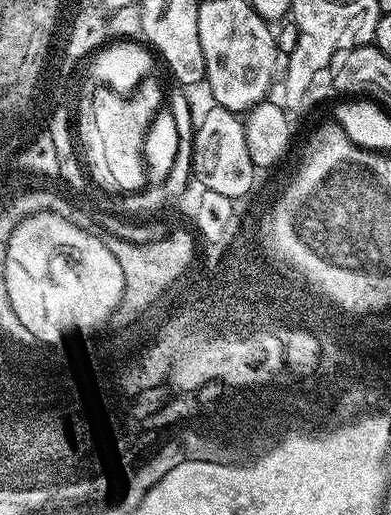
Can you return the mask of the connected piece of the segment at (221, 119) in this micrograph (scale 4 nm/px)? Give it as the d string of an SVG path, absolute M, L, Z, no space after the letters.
M211 105L206 116L201 121L199 119L195 125L190 149L192 172L201 189L235 200L243 200L242 198L251 192L252 181L258 175L258 169L251 162L244 123L237 111Z

